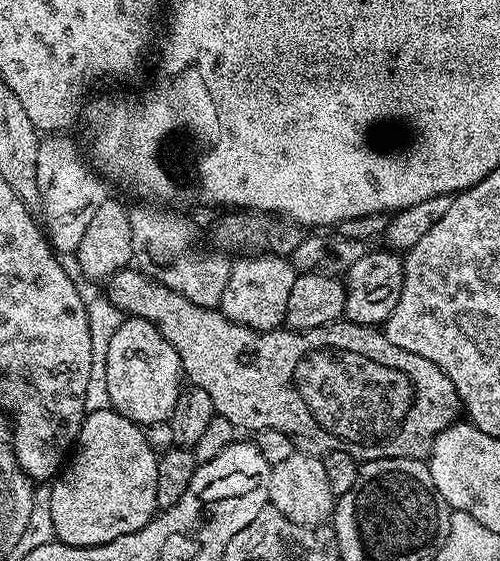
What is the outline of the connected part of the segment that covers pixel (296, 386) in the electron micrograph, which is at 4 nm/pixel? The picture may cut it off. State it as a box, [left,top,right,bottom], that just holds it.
[107,269,462,461]

